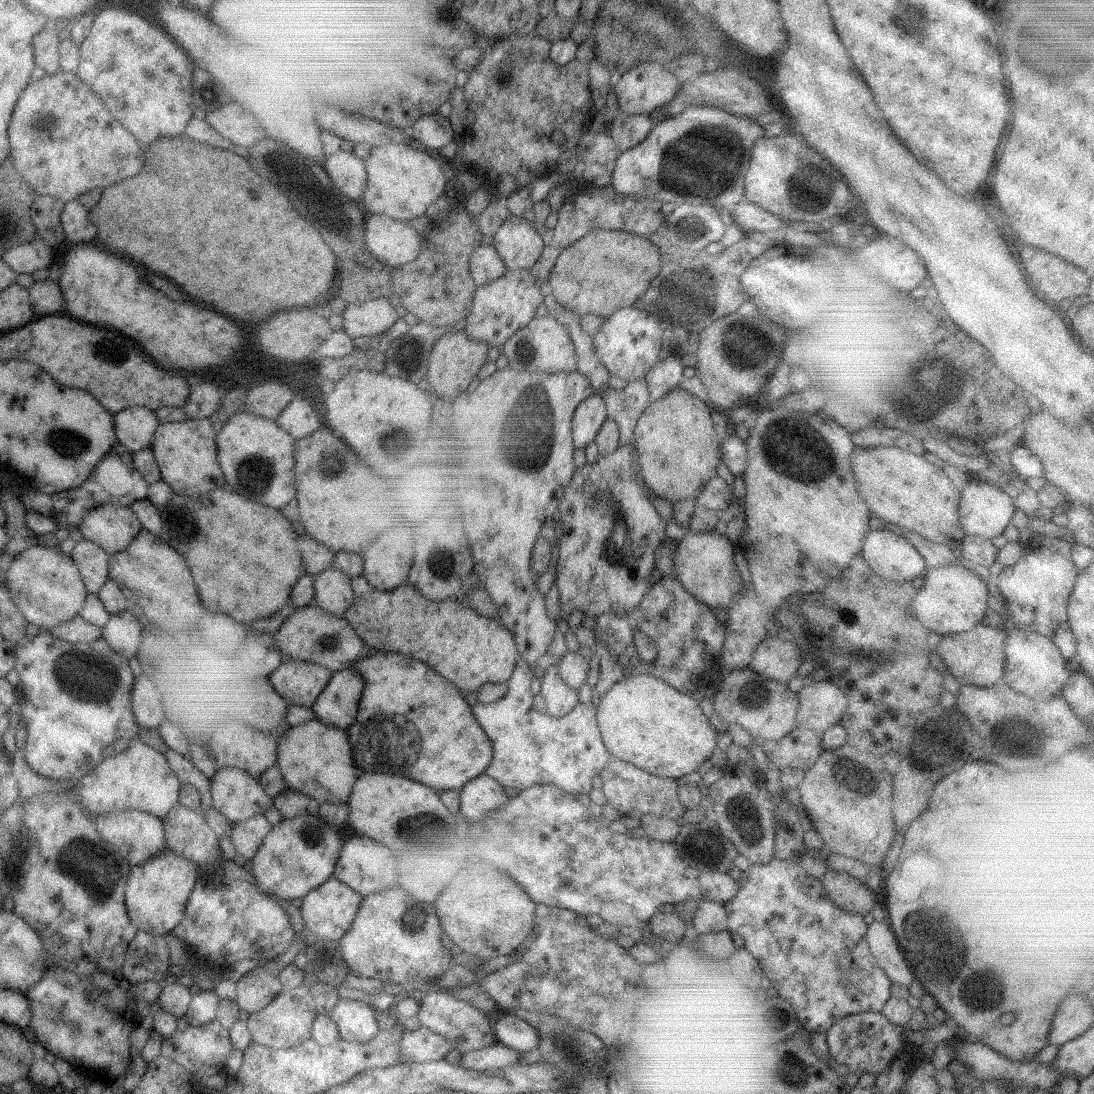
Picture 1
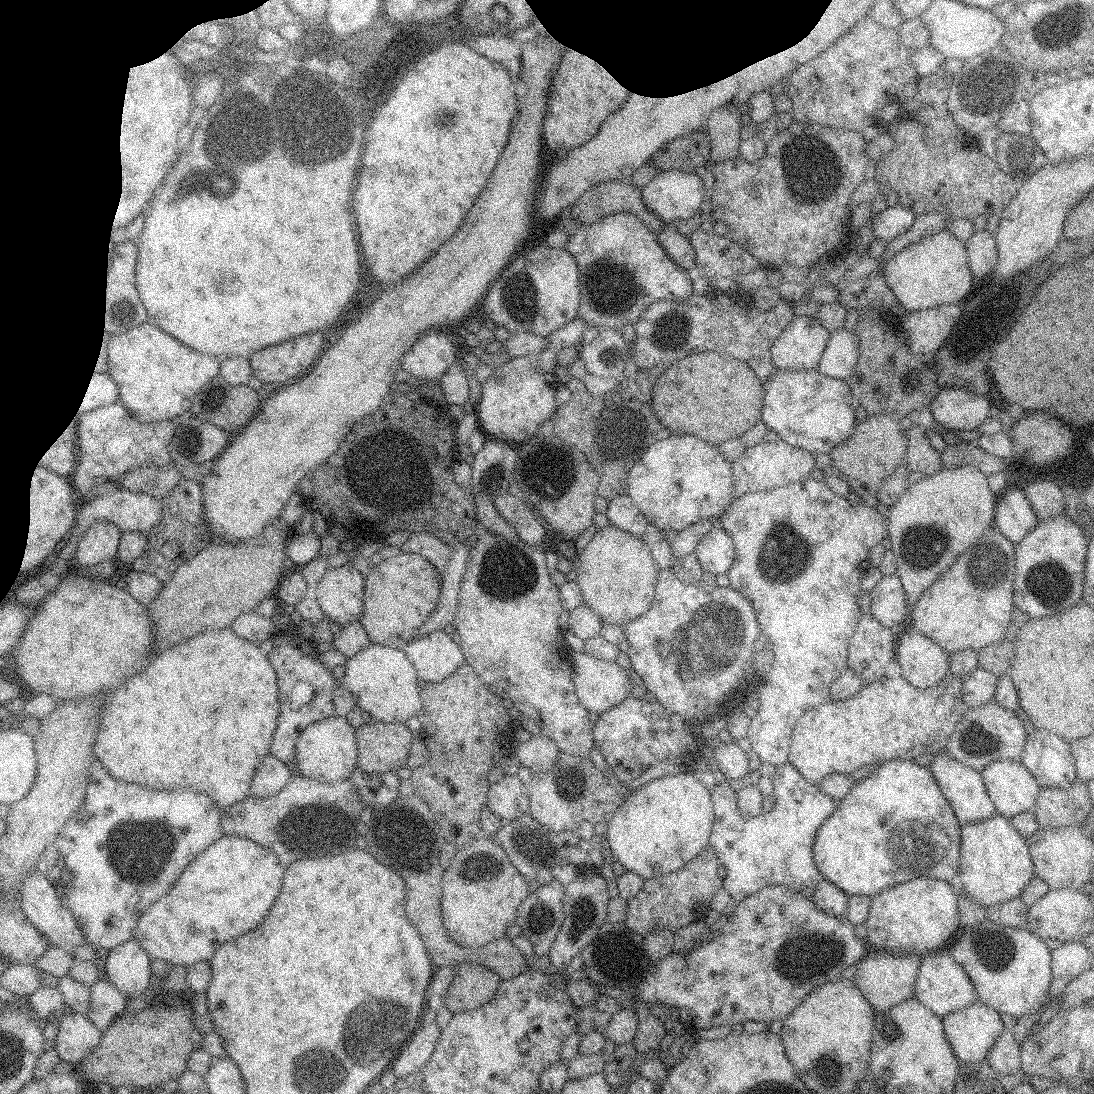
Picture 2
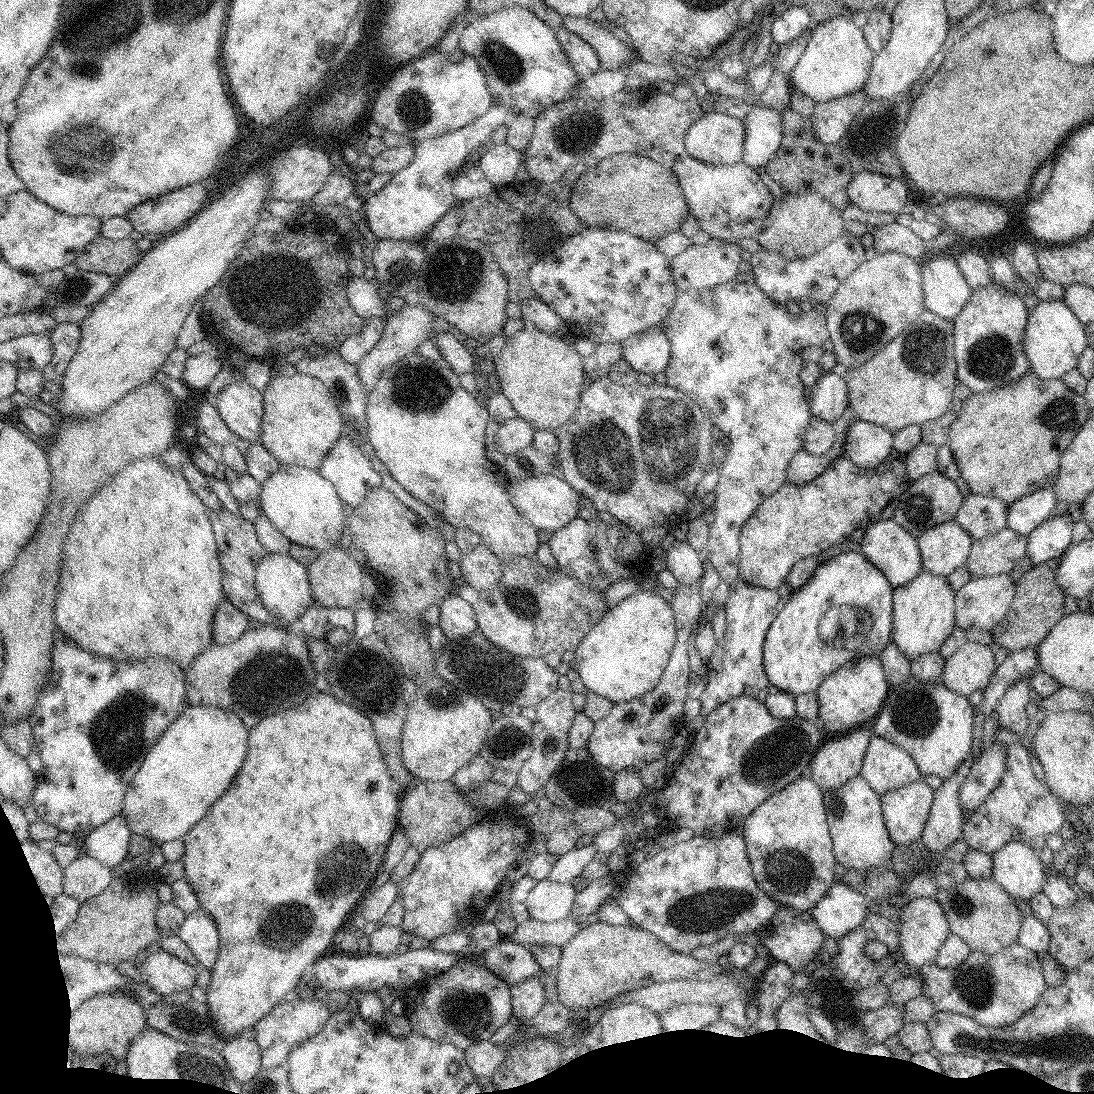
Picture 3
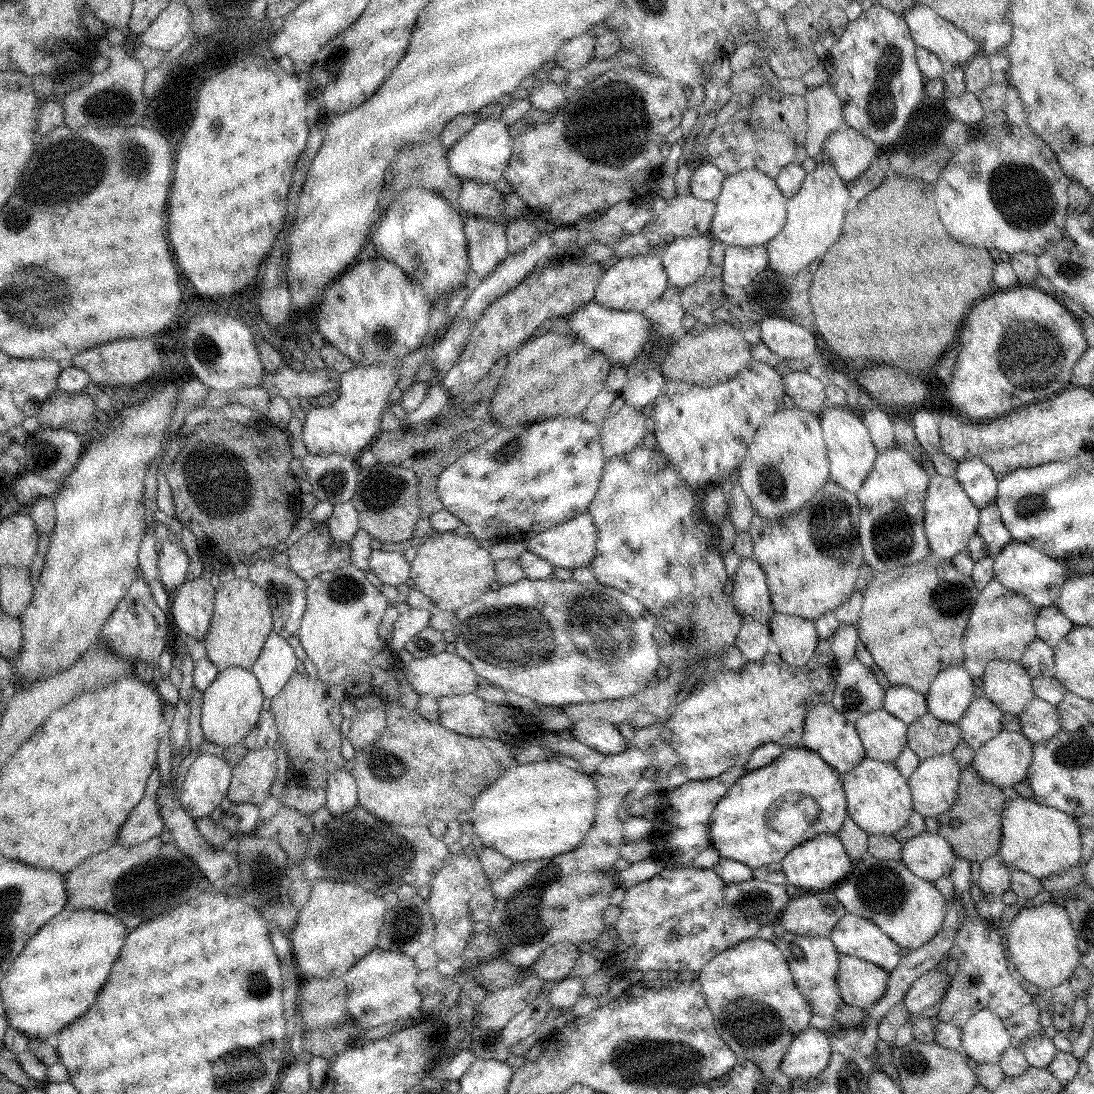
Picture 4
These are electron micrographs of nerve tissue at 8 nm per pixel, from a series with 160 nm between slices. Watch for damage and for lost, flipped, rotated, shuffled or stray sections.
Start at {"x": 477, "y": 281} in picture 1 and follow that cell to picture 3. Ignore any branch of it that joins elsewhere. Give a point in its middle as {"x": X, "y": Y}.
{"x": 763, "y": 129}

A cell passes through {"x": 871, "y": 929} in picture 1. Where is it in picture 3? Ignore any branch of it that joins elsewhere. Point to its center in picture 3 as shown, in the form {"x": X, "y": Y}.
{"x": 374, "y": 906}

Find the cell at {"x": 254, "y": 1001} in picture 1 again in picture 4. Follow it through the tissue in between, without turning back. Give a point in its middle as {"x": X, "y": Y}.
{"x": 985, "y": 1039}

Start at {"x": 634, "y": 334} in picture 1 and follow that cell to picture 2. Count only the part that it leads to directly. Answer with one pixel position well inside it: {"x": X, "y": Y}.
{"x": 682, "y": 479}

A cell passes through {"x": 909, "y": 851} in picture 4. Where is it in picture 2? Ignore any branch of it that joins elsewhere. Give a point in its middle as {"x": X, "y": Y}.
{"x": 1069, "y": 914}

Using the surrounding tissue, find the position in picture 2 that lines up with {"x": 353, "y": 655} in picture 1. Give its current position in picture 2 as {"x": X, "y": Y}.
{"x": 956, "y": 758}

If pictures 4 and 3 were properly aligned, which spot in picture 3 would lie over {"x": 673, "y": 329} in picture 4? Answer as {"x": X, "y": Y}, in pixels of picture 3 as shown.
{"x": 759, "y": 186}

